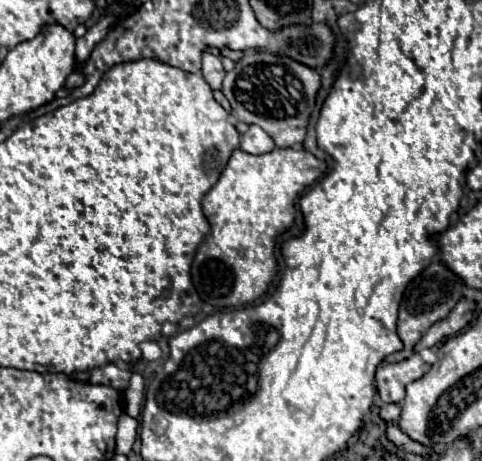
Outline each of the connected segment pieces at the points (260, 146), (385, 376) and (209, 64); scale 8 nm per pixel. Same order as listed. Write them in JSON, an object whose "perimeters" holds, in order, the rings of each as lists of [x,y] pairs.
{"perimeters":[[[[249,126],[249,130],[241,136],[241,150],[249,152],[249,154],[267,154],[275,148],[275,142],[269,138],[269,134],[265,130],[261,130],[259,126]]],[[[415,352],[411,358],[397,364],[381,362],[377,366],[377,392],[385,404],[401,404],[405,398],[405,386],[429,372],[429,364]]],[[[205,52],[203,54],[203,78],[207,80],[207,84],[213,90],[219,90],[221,88],[221,82],[223,82],[223,76],[225,76],[225,70],[223,70],[221,58]]]]}

